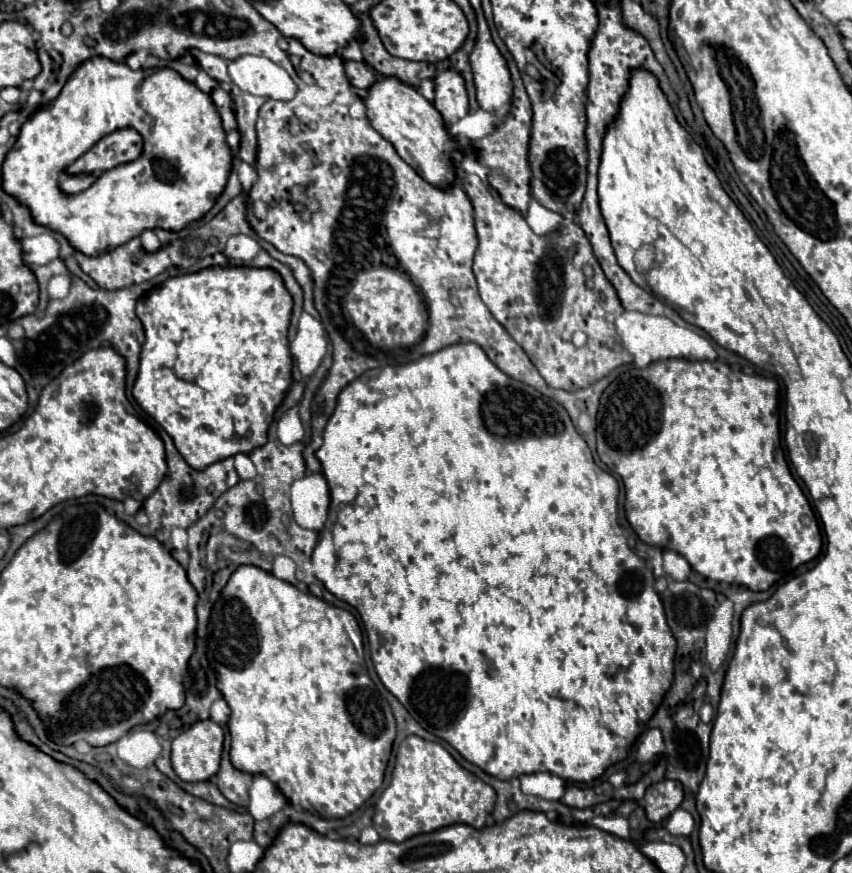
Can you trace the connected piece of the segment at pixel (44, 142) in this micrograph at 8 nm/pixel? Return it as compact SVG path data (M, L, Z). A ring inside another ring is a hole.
M93 56L83 62L73 76L69 76L61 94L53 102L41 106L27 120L27 126L21 126L19 138L3 162L3 188L11 196L17 196L21 204L29 204L37 224L61 232L79 252L99 256L109 248L129 242L145 230L183 230L187 224L203 218L221 196L231 172L231 162L233 156L225 142L221 116L209 94L201 92L193 82L185 80L173 68L131 70L125 62ZM119 128L137 128L139 134L149 134L143 154L135 162L111 168L85 192L71 196L65 194L57 184L61 170L83 156L97 140Z

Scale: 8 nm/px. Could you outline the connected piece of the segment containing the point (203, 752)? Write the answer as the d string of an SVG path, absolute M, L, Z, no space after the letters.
M213 720L195 722L171 744L175 774L185 782L209 780L219 770L223 750L223 730Z

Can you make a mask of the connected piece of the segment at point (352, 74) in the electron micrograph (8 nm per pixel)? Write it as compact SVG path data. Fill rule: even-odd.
M343 60L343 66L345 66L345 74L347 74L349 82L351 82L355 88L367 90L367 88L377 80L377 74L375 74L371 68L367 68L363 62Z

